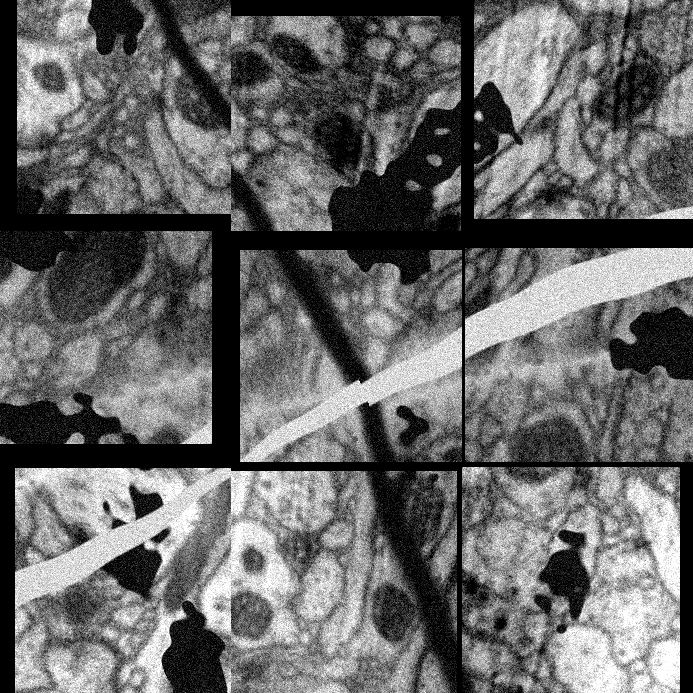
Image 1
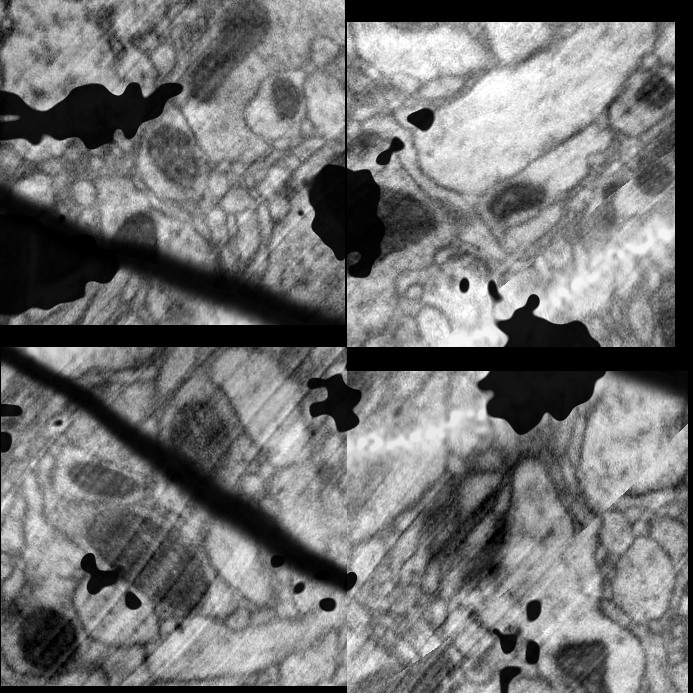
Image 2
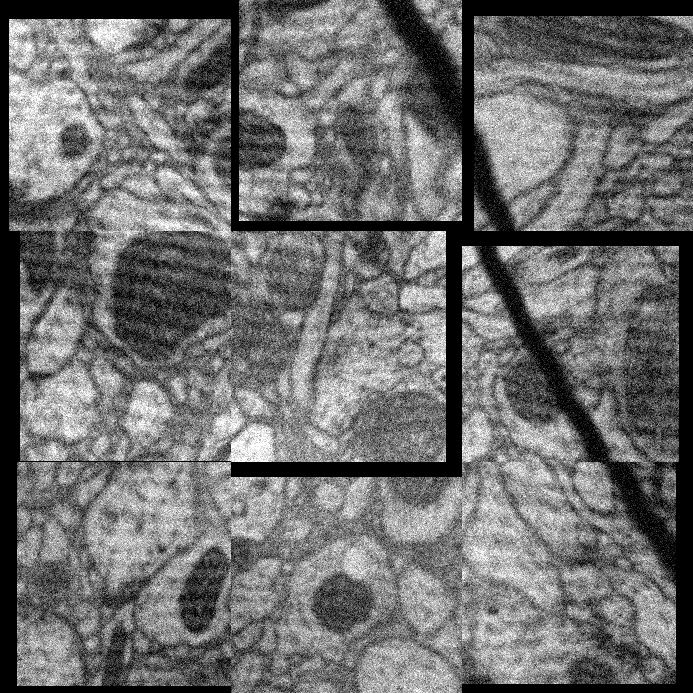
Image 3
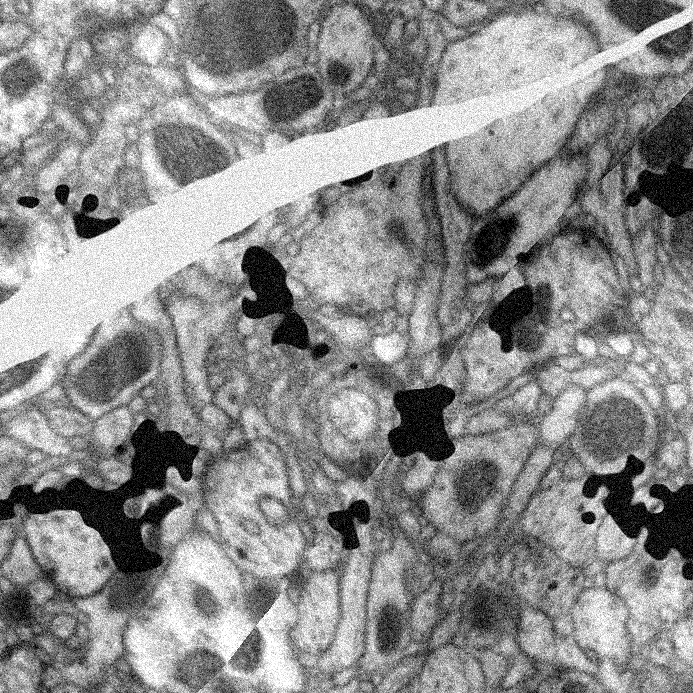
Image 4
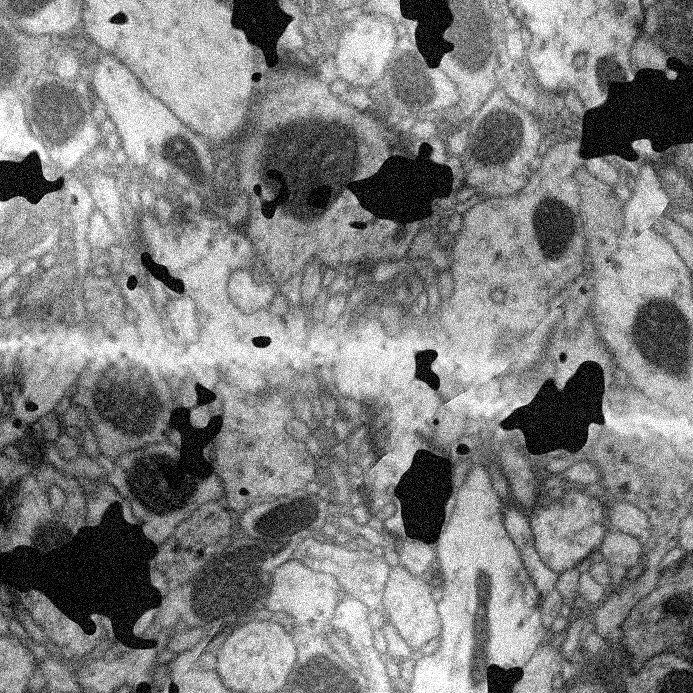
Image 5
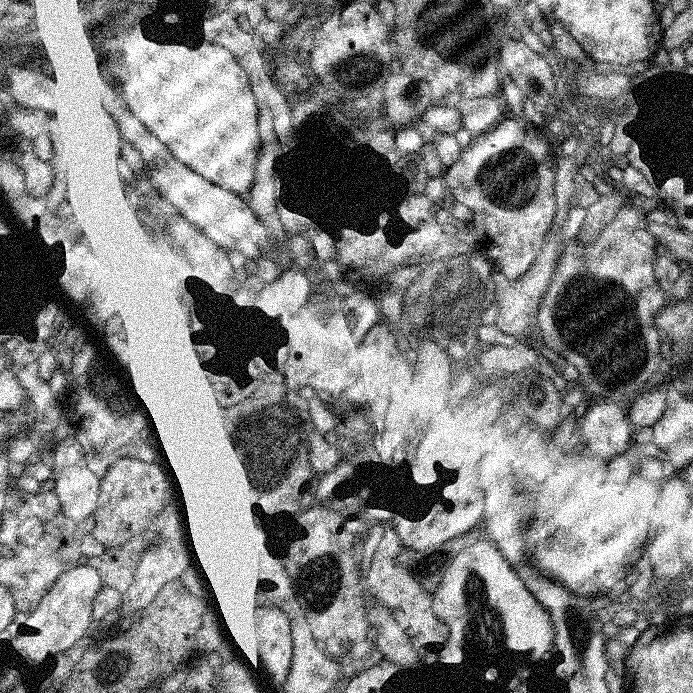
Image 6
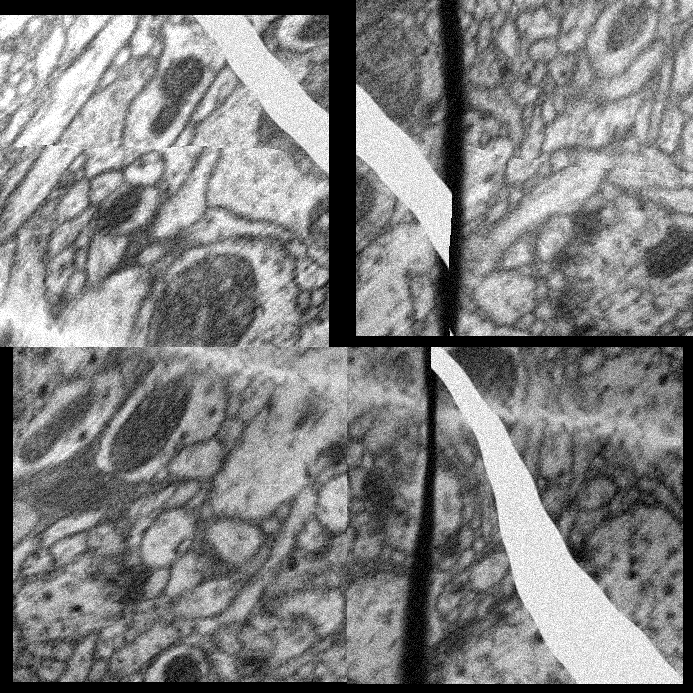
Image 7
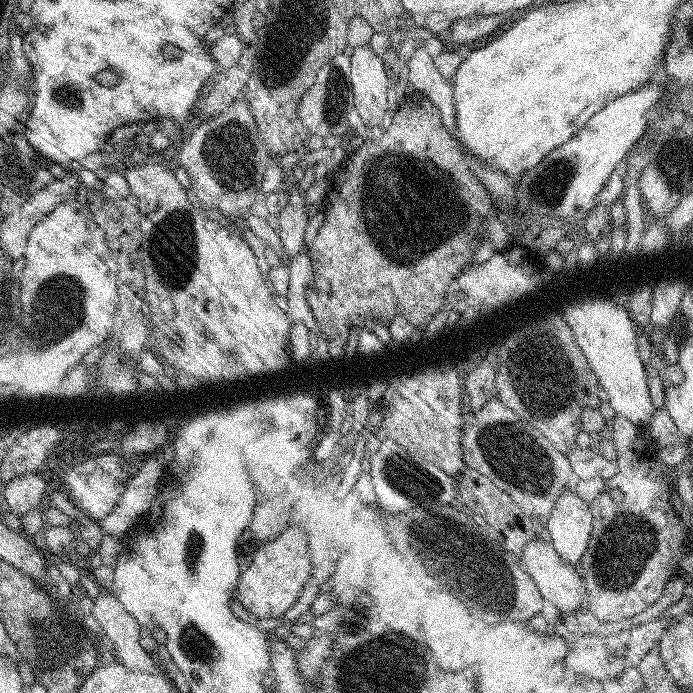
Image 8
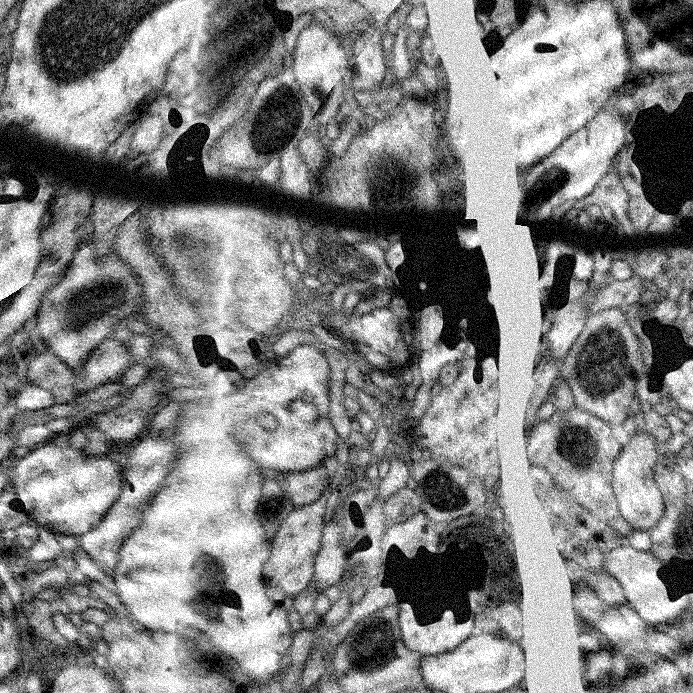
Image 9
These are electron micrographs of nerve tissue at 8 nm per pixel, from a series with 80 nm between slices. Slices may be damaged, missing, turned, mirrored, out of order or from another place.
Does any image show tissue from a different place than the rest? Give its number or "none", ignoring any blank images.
7

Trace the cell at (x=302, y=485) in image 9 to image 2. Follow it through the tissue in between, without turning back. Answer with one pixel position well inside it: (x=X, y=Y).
(x=618, y=532)

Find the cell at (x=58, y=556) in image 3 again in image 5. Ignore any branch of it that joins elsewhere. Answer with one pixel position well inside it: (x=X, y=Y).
(x=619, y=550)

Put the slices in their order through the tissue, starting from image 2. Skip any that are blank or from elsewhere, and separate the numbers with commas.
2, 8, 5, 9, 4, 1, 6, 3

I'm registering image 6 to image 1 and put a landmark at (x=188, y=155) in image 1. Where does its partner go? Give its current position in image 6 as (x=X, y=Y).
(x=537, y=237)

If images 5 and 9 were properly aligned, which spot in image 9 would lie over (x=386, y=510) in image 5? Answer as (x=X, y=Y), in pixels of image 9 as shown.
(x=328, y=436)

